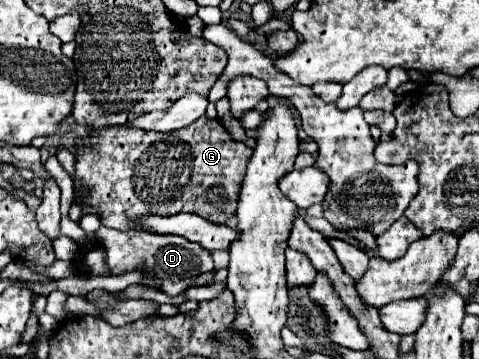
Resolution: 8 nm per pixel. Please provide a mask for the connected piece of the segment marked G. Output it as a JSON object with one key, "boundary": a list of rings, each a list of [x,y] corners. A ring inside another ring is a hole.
{"boundary":[[[205,115],[199,117],[197,121],[193,121],[193,125],[187,125],[185,129],[177,129],[173,133],[141,133],[133,127],[105,127],[105,129],[95,129],[95,135],[91,137],[91,147],[79,147],[79,159],[75,163],[75,173],[77,177],[89,187],[89,193],[83,197],[83,209],[85,207],[95,207],[99,211],[99,217],[101,217],[101,223],[107,225],[107,227],[115,227],[119,231],[127,231],[127,229],[133,229],[133,227],[139,227],[137,221],[139,217],[143,215],[177,215],[177,213],[197,213],[213,223],[225,223],[229,217],[235,215],[235,207],[237,207],[237,197],[239,197],[239,189],[241,189],[241,177],[245,175],[245,165],[249,161],[249,157],[253,155],[253,149],[247,147],[245,143],[241,141],[235,141],[231,139],[229,131],[219,123],[219,119],[207,119]]]}

